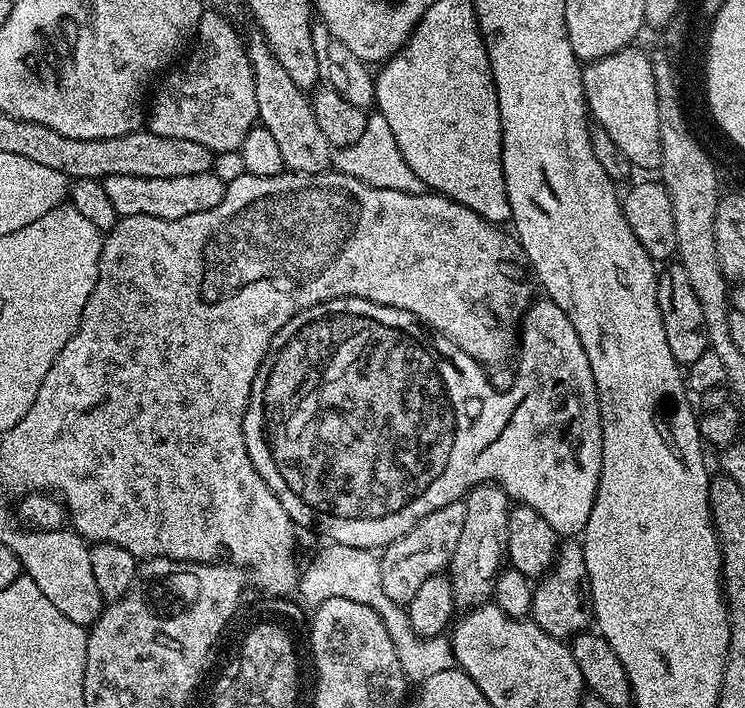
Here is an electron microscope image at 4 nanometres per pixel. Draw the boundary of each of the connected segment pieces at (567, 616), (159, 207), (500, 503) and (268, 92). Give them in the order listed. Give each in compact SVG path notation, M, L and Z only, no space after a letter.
M565 539L557 547L556 561L551 570L544 573L539 583L533 587L530 619L539 628L546 630L546 634L565 642L571 641L593 623L590 574L586 570L584 545L579 539Z
M211 170L184 178L144 178L130 174L105 176L103 181L106 195L114 202L117 217L153 216L154 218L186 218L186 214L198 214L210 210L222 202L226 184Z
M489 482L472 488L462 503L466 509L465 521L448 567L448 577L452 584L455 605L467 610L480 607L491 599L508 546L506 533L510 501L501 486Z
M253 34L247 37L248 57L254 70L254 90L258 97L259 123L275 138L278 150L282 153L282 162L289 172L329 171L334 160L334 149L322 134L318 122L314 122L314 110L309 93L294 86L290 74L282 67L282 62L274 58L270 46L264 37Z

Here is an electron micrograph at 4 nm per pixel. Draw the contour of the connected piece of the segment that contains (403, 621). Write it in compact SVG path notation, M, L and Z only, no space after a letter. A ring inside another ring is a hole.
M329 543L327 547L313 558L308 569L303 569L298 596L305 605L321 604L326 602L326 598L350 598L350 602L362 602L370 606L370 610L374 610L382 618L382 624L390 634L390 642L394 642L394 650L398 650L398 662L402 662L404 676L410 682L415 676L425 680L430 678L430 674L442 674L442 670L450 670L455 665L451 643L444 638L437 639L435 643L421 639L411 628L407 607L394 603L386 590L382 590L380 556L375 551L333 543Z

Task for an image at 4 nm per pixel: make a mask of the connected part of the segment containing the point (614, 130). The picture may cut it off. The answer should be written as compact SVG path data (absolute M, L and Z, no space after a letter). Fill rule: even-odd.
M629 46L585 63L580 77L591 119L610 134L614 145L632 166L659 169L658 94L650 56L639 52L636 46Z

